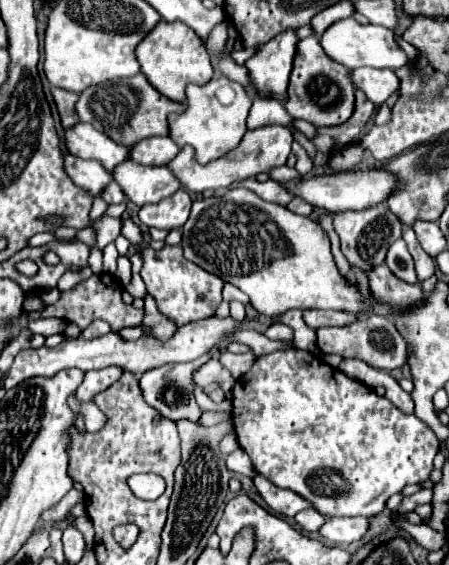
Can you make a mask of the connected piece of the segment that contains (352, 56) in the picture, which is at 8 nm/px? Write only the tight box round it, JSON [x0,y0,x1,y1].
[320,16,408,70]

